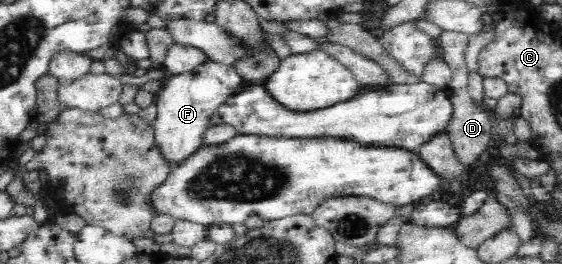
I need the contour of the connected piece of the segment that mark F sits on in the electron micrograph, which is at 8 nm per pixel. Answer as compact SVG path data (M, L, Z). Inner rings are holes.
M209 60L199 63L193 70L185 71L185 74L168 75L157 93L157 118L152 124L153 141L162 160L175 169L193 157L204 146L204 137L211 126L211 116L245 86L247 84L235 67Z

